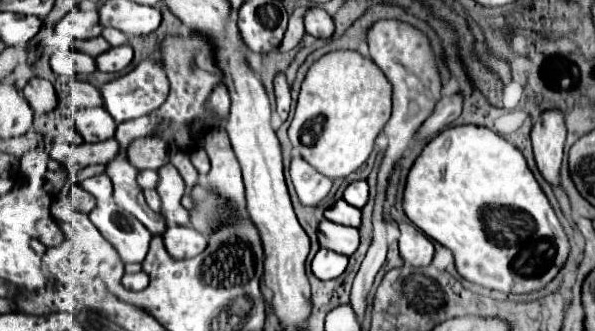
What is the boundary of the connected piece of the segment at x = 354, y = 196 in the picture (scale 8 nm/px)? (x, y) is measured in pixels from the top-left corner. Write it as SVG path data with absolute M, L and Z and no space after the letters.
M353 181L345 193L343 193L343 199L357 207L357 209L363 209L363 205L367 203L367 195L369 195L369 187L367 187L367 181Z

